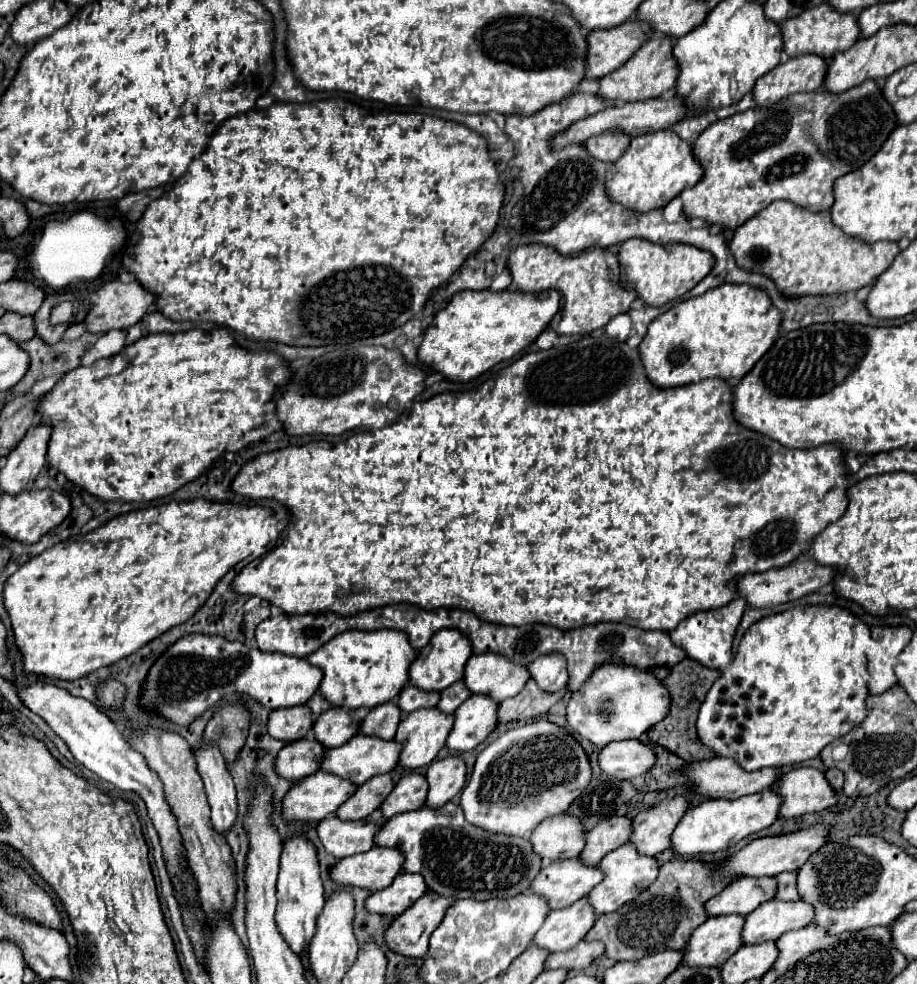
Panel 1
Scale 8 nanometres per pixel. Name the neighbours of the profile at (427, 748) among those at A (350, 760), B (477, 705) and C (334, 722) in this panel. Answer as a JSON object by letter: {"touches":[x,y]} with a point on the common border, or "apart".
{"A":{"touches":[399,751]},"B":{"touches":[449,731]},"C":"apart"}

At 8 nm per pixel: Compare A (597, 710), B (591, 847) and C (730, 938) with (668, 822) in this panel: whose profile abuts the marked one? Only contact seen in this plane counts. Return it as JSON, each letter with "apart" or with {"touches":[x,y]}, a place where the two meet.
{"A":"apart","B":{"touches":[630,831]},"C":"apart"}

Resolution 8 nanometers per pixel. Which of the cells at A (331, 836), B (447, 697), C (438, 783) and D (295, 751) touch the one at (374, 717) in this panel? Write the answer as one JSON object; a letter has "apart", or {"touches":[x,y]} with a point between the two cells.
{"A":"apart","B":"apart","C":"apart","D":"apart"}

